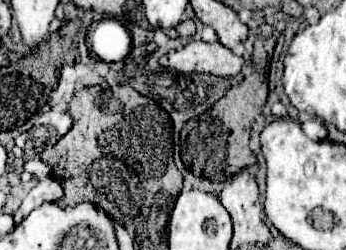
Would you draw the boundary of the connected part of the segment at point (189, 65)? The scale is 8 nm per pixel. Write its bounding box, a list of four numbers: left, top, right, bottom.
[160,41,244,77]

